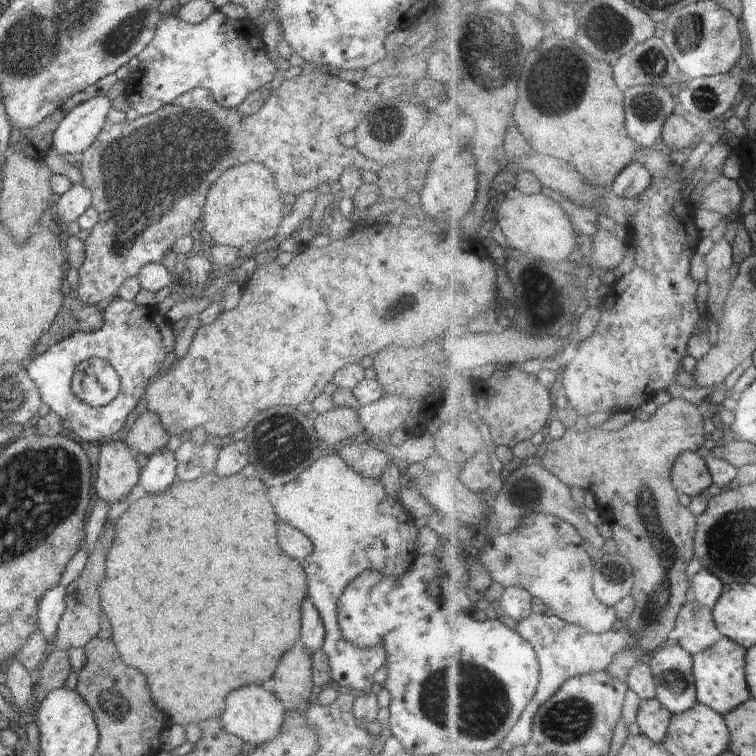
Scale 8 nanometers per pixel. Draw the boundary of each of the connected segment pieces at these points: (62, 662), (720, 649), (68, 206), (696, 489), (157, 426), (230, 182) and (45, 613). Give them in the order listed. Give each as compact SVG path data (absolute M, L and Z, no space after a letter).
M59 648L52 651L46 660L42 662L35 674L35 682L37 685L44 687L46 692L50 692L64 687L65 680L70 676L71 672L67 650Z
M722 637L712 648L695 655L695 673L699 702L710 705L726 716L753 697L747 675L748 652L730 637Z
M82 183L73 184L67 193L61 194L58 202L52 209L52 213L64 226L74 222L83 212L91 206L91 192Z
M686 451L681 455L673 470L673 481L678 492L688 494L692 498L706 492L715 483L708 458L702 458L698 451Z
M146 409L130 428L124 442L141 460L149 457L155 450L166 447L169 434L163 427L159 416Z
M250 161L228 169L224 174L220 175L207 190L205 205L203 206L203 231L210 234L213 244L228 245L238 250L248 244L248 242L260 243L261 241L270 240L276 236L276 230L283 220L285 207L282 204L283 193L277 187L276 178L263 165Z
M60 582L48 589L39 600L37 608L38 628L43 632L47 644L53 642L59 620L65 611L67 587Z

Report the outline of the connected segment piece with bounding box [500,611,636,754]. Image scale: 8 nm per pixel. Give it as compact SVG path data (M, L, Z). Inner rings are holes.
M550 611L544 614L534 614L520 622L518 630L526 640L538 648L538 658L542 660L542 688L538 690L538 700L530 704L526 710L526 716L522 716L520 722L514 727L514 730L506 737L501 744L506 752L511 752L519 746L527 745L534 736L534 723L538 710L574 676L581 674L597 674L598 671L604 671L610 668L618 653L624 652L628 647L635 645L635 635L632 635L627 629L614 628L602 634L588 632L581 624L574 624L560 618L556 613Z

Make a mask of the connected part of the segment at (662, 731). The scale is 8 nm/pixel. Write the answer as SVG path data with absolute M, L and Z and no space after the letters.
M646 699L640 704L637 722L642 732L652 740L664 743L673 723L673 715L673 712L660 699Z

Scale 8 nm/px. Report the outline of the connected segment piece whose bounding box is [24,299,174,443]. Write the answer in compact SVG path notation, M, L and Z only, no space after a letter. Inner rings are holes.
M114 299L104 310L104 324L92 332L76 331L59 340L41 355L36 354L24 364L28 376L34 381L42 402L61 418L62 424L86 442L107 442L116 434L128 414L143 398L146 385L159 374L164 356L173 348L173 332L168 318L157 313L156 306L138 306L134 301ZM88 359L104 359L119 374L120 392L110 404L96 408L82 402L72 392L74 367Z

